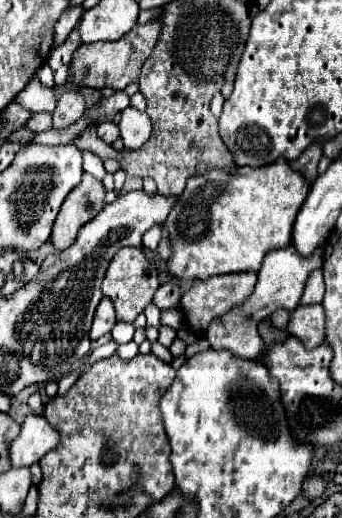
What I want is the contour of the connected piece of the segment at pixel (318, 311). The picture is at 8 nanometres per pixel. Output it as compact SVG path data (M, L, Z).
M322 304L298 306L292 310L292 322L288 322L286 332L296 336L308 350L320 346L324 342L324 308Z

